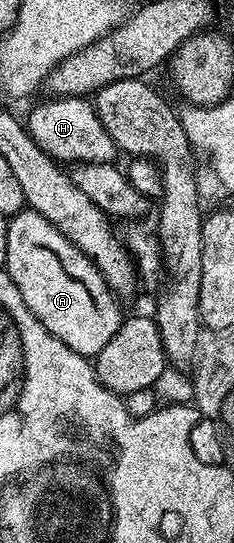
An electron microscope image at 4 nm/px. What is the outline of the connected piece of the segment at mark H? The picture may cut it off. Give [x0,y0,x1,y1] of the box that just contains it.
[25,97,117,163]

